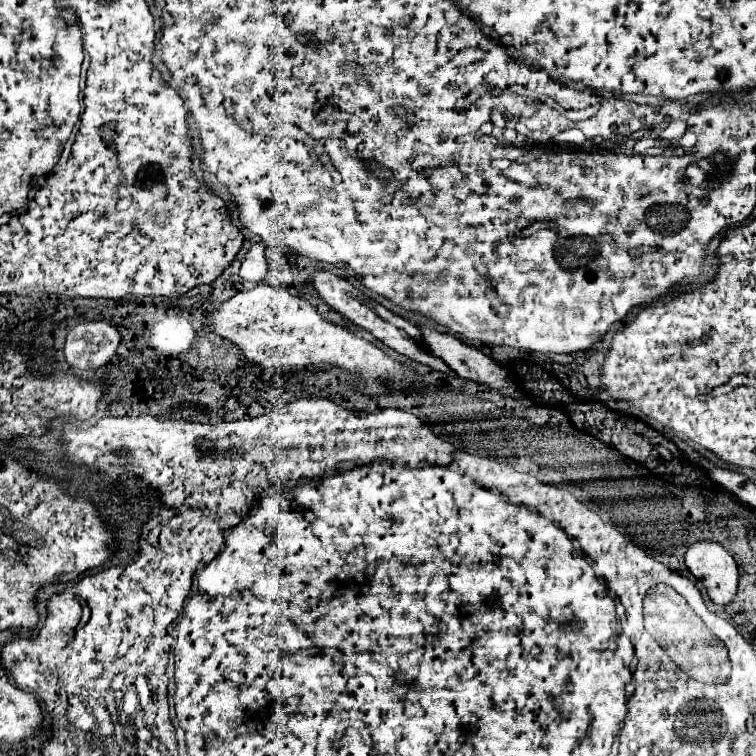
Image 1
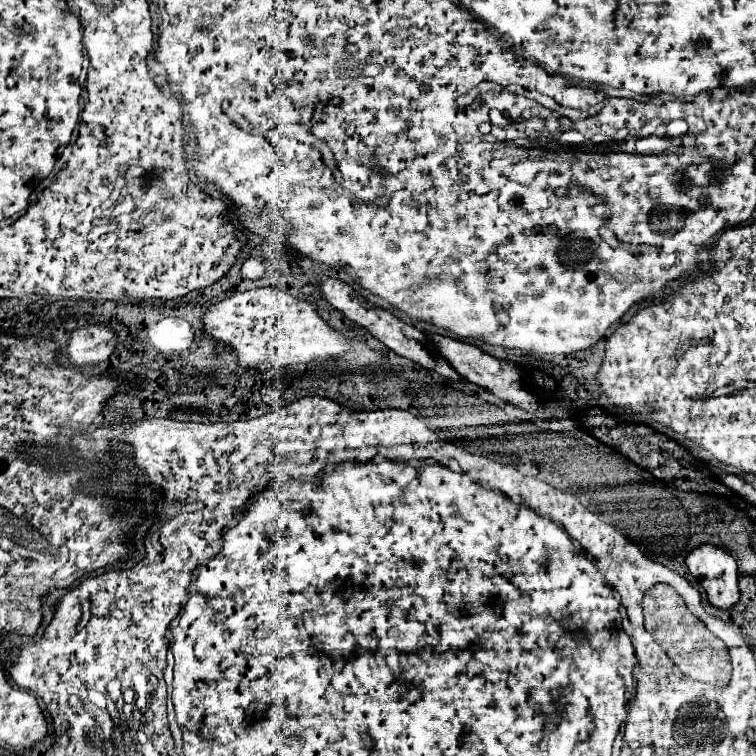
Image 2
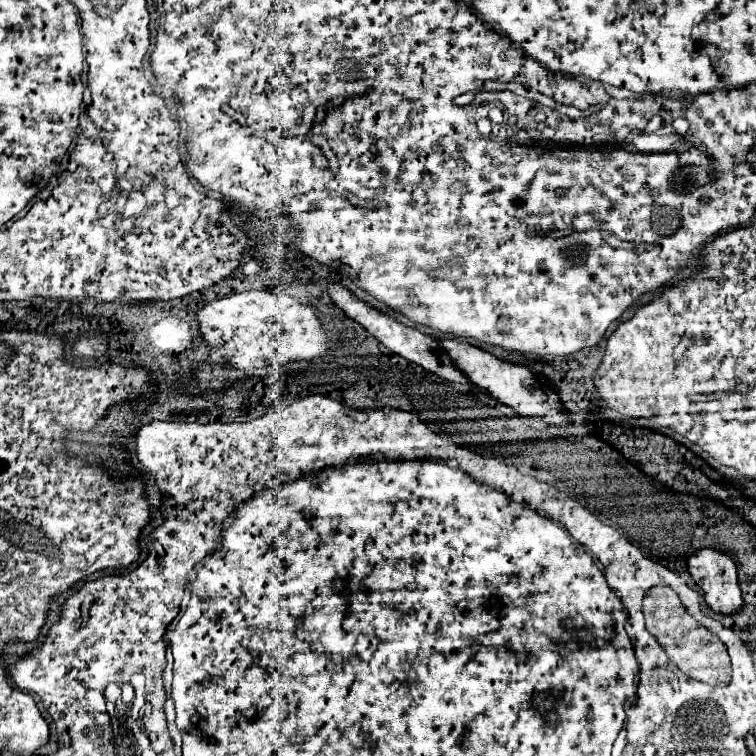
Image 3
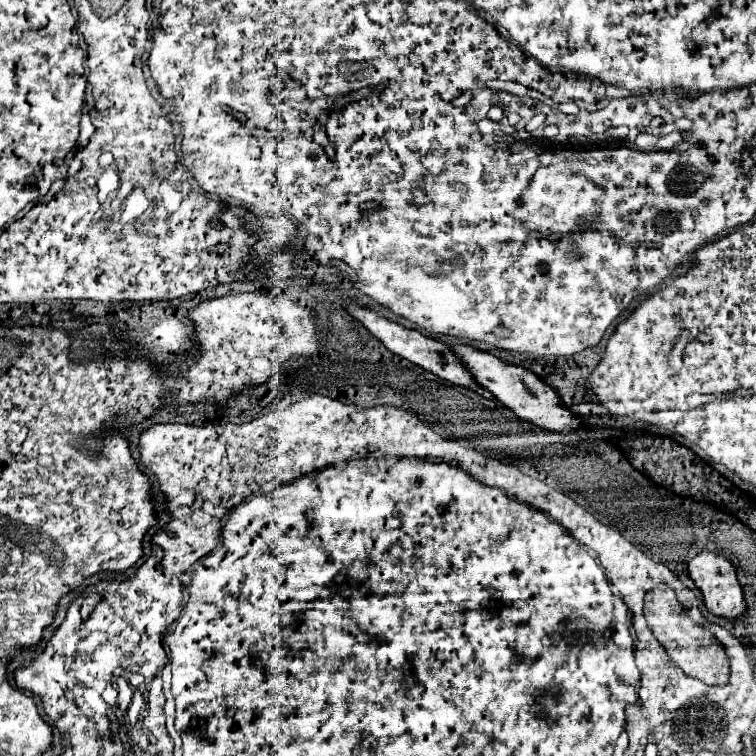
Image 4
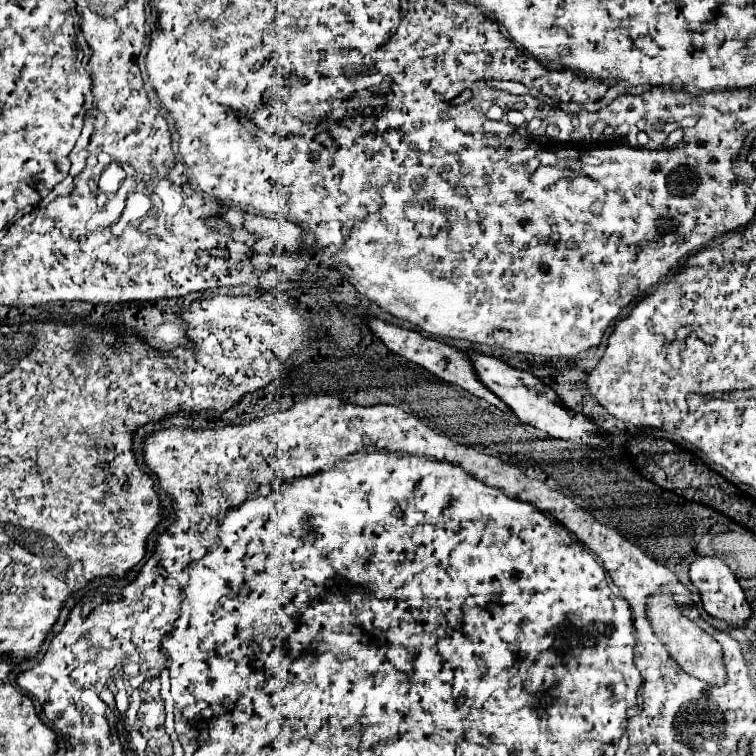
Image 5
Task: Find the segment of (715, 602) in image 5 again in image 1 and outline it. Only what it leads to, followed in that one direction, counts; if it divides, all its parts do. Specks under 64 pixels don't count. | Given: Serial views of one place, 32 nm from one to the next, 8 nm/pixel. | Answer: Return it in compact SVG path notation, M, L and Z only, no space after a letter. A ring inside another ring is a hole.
M696 542L686 552L686 566L706 588L714 604L726 606L738 590L736 560L716 542Z

